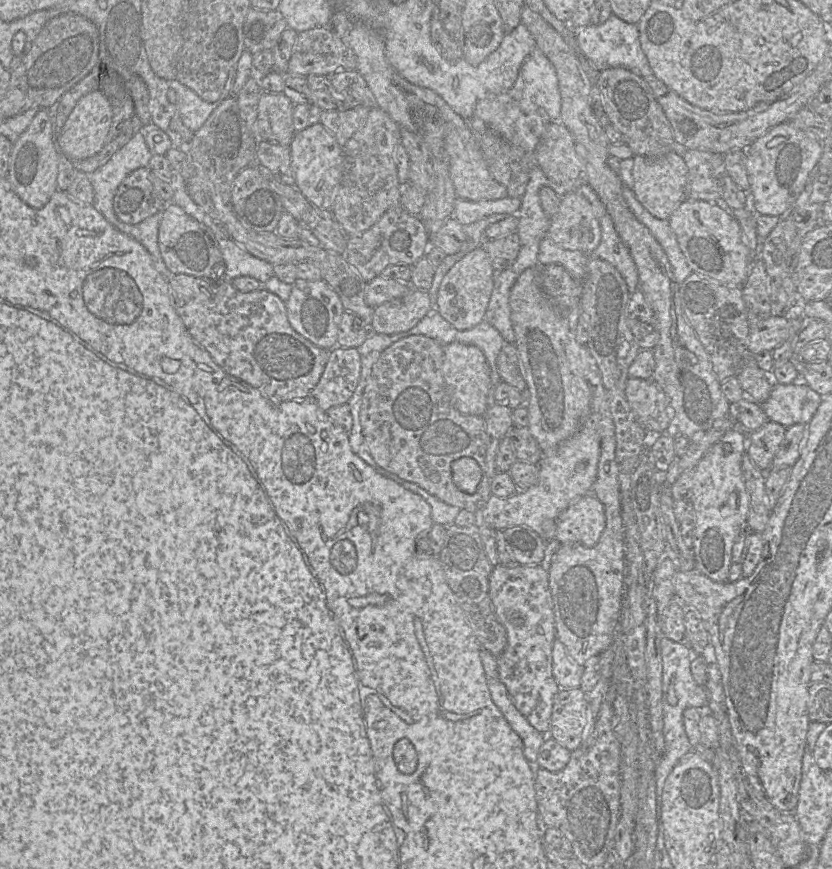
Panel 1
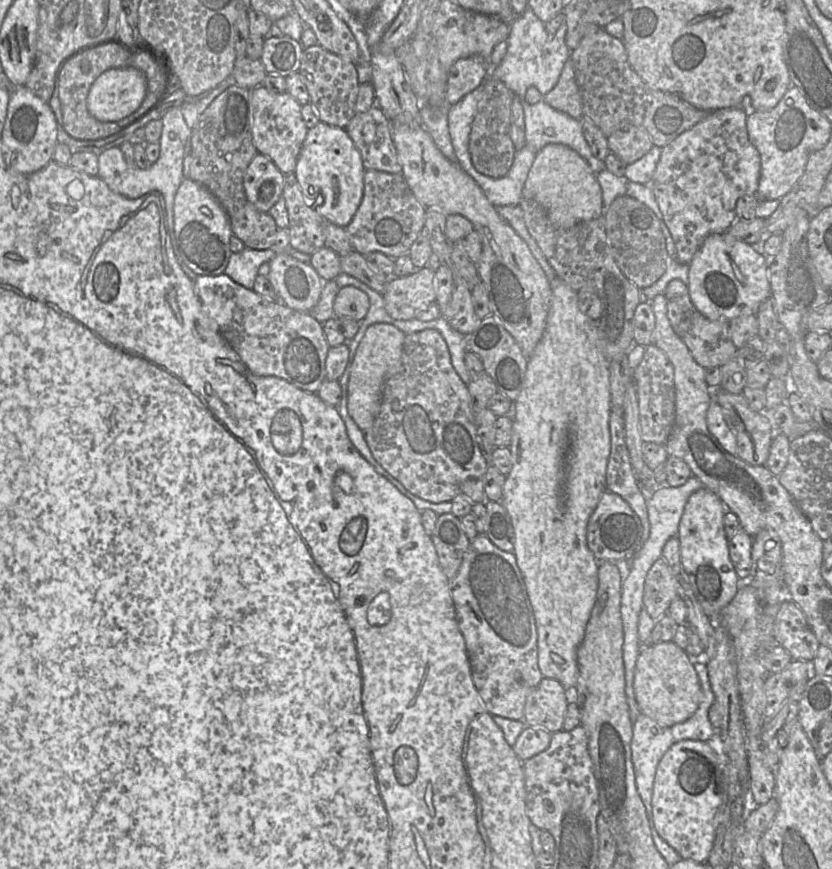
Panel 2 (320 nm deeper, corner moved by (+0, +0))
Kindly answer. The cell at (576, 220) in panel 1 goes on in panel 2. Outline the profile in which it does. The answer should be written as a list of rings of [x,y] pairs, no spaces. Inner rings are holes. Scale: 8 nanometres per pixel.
[[[548,144],[536,153],[522,190],[522,199],[539,203],[550,222],[562,228],[604,216],[602,190],[596,174],[585,159],[564,144]]]

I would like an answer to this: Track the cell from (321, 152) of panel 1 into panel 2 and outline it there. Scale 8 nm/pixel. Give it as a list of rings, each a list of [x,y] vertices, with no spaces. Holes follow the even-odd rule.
[[[320,121],[308,129],[294,175],[307,203],[324,219],[348,226],[363,198],[364,173],[361,154],[345,128]]]

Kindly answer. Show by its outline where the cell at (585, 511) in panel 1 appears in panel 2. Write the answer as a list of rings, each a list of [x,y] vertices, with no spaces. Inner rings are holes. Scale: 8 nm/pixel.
[[[605,490],[587,524],[587,545],[598,561],[628,562],[639,550],[642,525],[629,504],[618,494]]]

